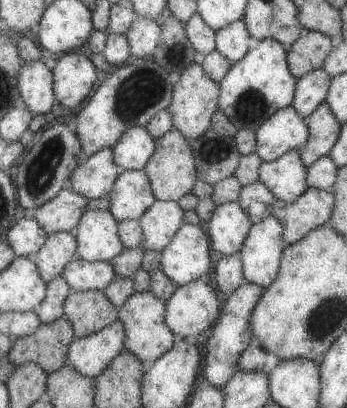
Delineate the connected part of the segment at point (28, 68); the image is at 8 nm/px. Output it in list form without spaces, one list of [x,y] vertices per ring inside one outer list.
[[[40,61],[23,63],[17,72],[16,86],[22,103],[32,115],[45,114],[56,104],[52,72]]]

